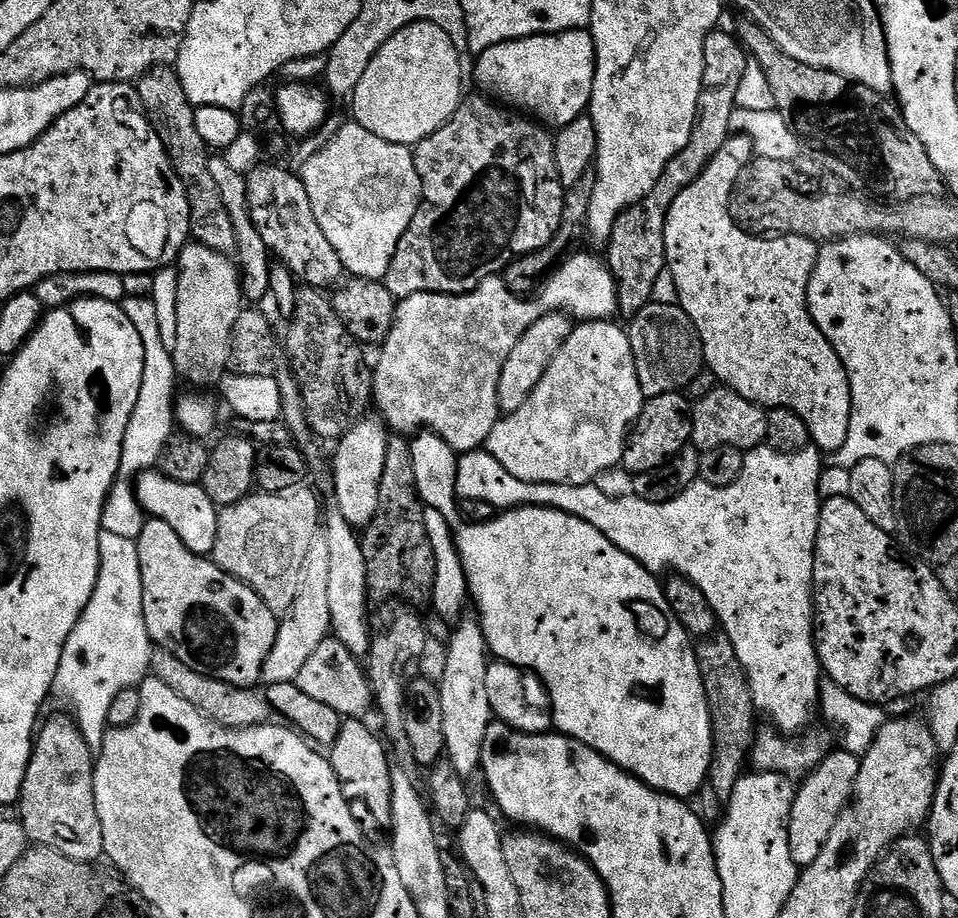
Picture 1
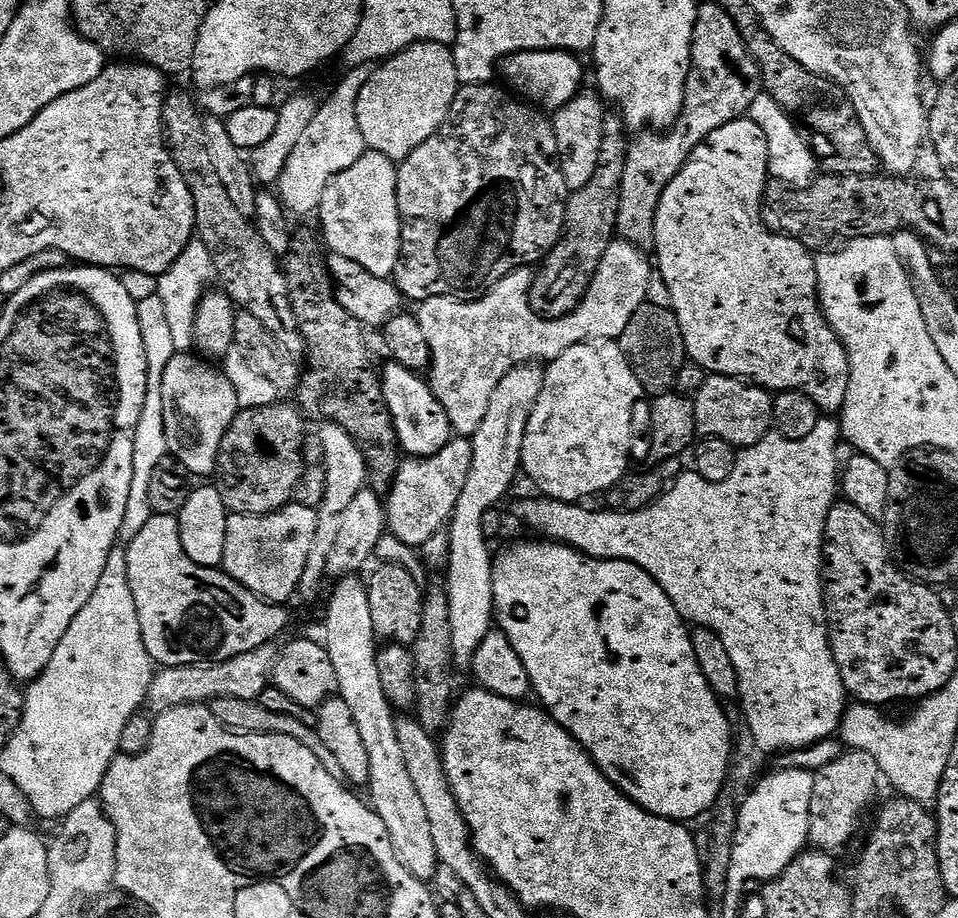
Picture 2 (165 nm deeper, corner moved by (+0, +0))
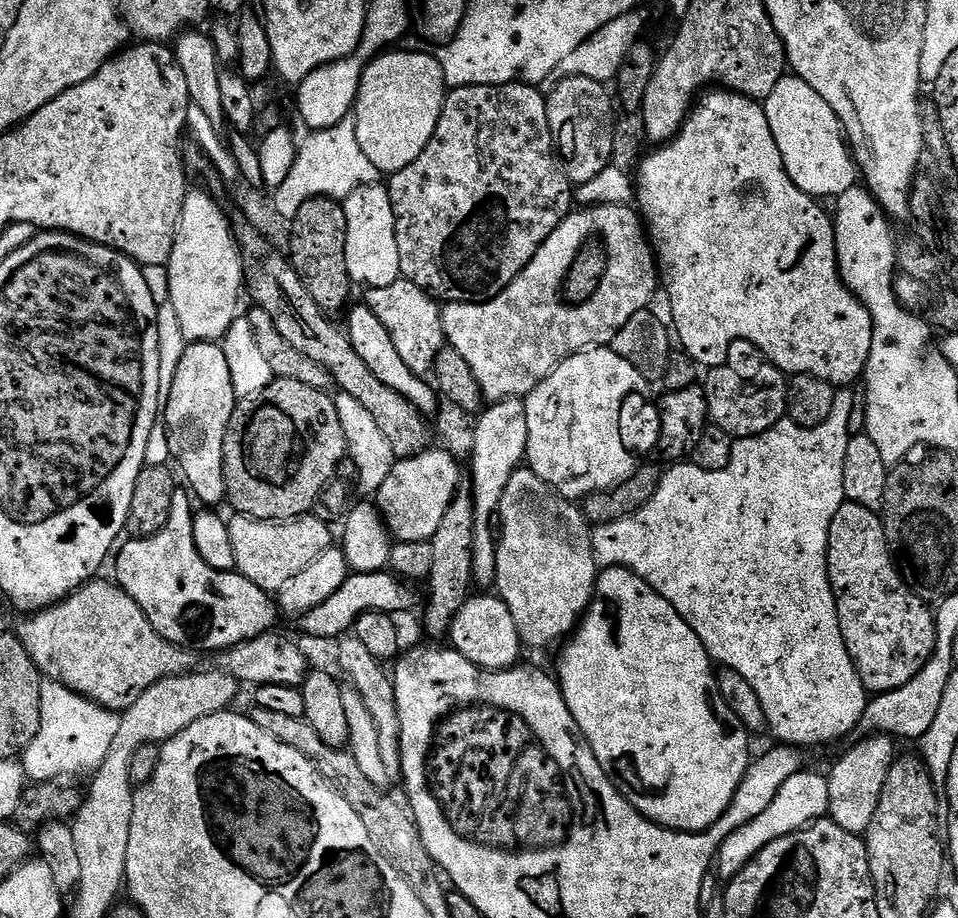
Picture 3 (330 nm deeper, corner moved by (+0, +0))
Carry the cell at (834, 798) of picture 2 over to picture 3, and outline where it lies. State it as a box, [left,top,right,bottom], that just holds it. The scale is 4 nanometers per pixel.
[827,735,898,834]

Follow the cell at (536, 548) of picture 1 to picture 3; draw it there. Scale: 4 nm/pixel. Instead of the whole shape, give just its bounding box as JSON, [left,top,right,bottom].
[558,568,750,832]

